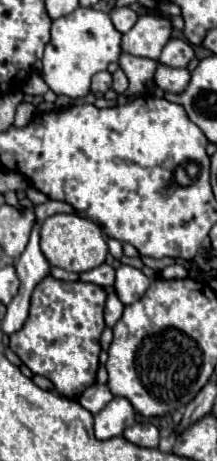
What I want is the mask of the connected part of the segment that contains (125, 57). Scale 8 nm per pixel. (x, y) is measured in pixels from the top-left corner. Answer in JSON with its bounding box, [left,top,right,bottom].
[119,52,157,104]

